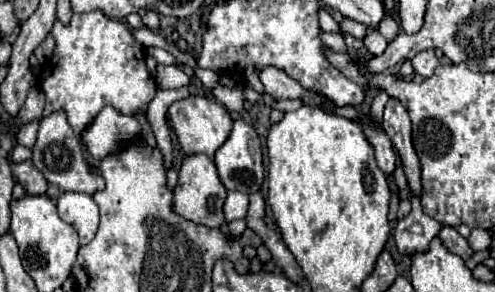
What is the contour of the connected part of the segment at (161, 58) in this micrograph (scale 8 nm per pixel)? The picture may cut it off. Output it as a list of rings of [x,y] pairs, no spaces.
[[[151,46],[146,49],[146,53],[149,56],[153,56],[155,60],[160,64],[165,65],[180,65],[181,63],[169,52],[164,49]]]

